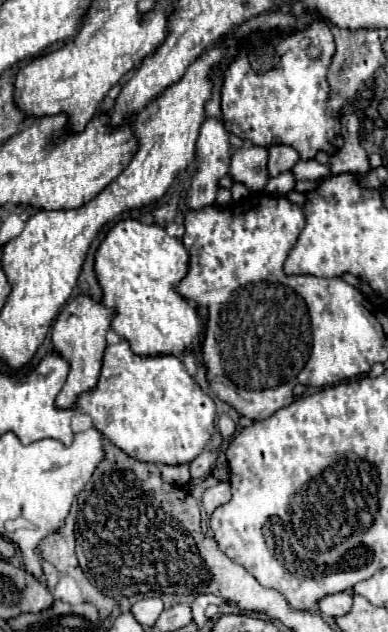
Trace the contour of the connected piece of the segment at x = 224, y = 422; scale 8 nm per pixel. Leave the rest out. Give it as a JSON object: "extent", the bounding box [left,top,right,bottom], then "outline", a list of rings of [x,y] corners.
{"extent":[217,413,235,439],"outline":[[[225,413],[219,415],[217,425],[219,425],[219,433],[221,433],[223,439],[229,439],[235,433],[235,421],[229,415],[225,415]]]}

